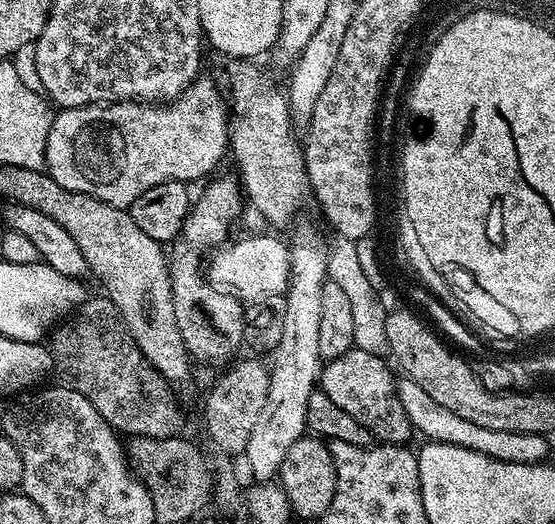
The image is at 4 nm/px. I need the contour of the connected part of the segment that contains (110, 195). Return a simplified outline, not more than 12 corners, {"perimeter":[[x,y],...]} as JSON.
{"perimeter":[[211,77],[167,104],[61,109],[44,170],[130,208],[230,150]]}

